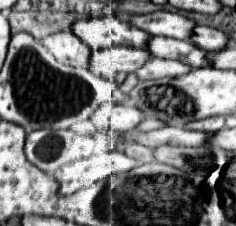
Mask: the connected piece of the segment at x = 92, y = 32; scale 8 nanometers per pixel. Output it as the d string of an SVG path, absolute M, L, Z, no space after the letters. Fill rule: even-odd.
M117 16L79 20L71 26L71 32L93 50L109 46L143 48L151 40L151 34L139 30L137 26L131 26L129 20L119 20Z

